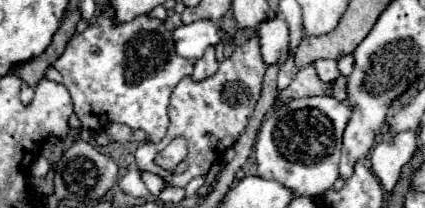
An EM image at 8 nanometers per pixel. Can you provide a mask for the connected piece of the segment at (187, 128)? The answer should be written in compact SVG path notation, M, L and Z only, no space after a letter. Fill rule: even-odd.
M252 36L250 40L240 44L232 52L232 56L220 64L218 72L214 76L210 76L208 80L194 82L190 76L180 80L170 96L168 132L158 144L142 142L138 146L138 150L136 150L138 168L162 176L168 182L168 186L186 186L194 176L206 174L210 170L212 162L216 158L220 158L226 152L226 148L232 146L236 142L236 138L240 136L240 132L244 130L244 126L250 118L250 112L252 112L256 100L260 98L260 86L262 86L264 72L266 72L266 64L260 54L260 38ZM234 84L242 84L242 86L246 86L246 90L232 90ZM174 136L184 136L188 142L188 170L178 176L170 174L170 172L162 172L154 164L156 152L166 148Z

